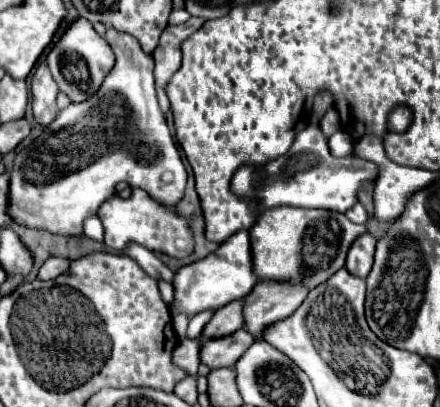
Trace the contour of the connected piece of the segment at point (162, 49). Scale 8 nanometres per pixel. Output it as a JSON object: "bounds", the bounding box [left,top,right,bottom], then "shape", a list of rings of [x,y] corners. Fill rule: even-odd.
{"bounds":[152,17,206,113],"shape":[[[190,17],[186,23],[182,25],[170,25],[166,27],[166,31],[160,37],[160,45],[158,49],[152,53],[154,57],[154,75],[156,75],[156,91],[158,91],[158,101],[160,101],[160,109],[166,113],[170,109],[168,103],[168,95],[166,95],[166,85],[170,81],[170,77],[180,69],[180,61],[182,61],[182,51],[180,45],[184,39],[188,39],[194,31],[198,31],[204,25],[206,19],[194,19]]]}

